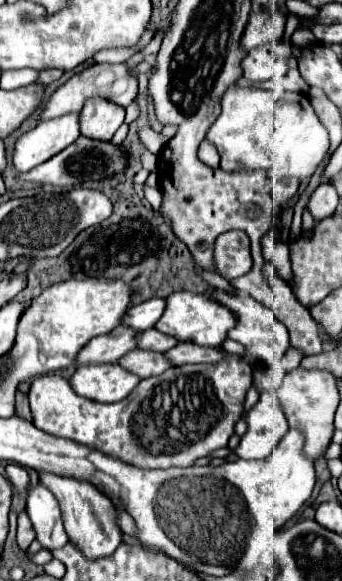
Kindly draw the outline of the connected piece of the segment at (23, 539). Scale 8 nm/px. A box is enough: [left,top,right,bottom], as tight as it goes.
[18,513,34,551]

